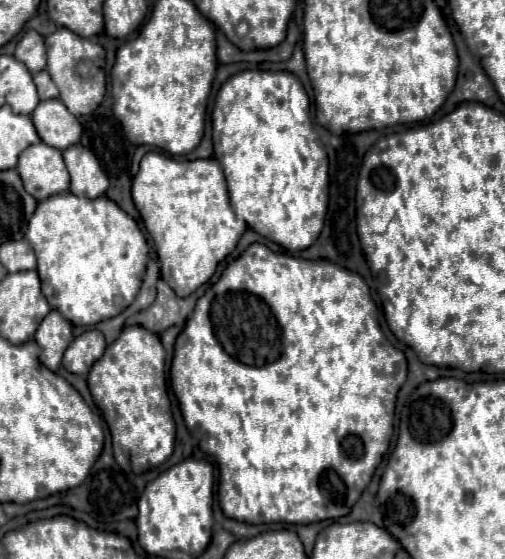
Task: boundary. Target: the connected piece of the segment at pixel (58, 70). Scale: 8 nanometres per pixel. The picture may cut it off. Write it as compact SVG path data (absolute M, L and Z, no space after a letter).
M57 29L49 37L45 37L47 47L47 73L53 77L55 85L59 87L61 101L65 107L75 115L89 115L93 113L105 95L105 51L93 39L83 39L69 29Z

